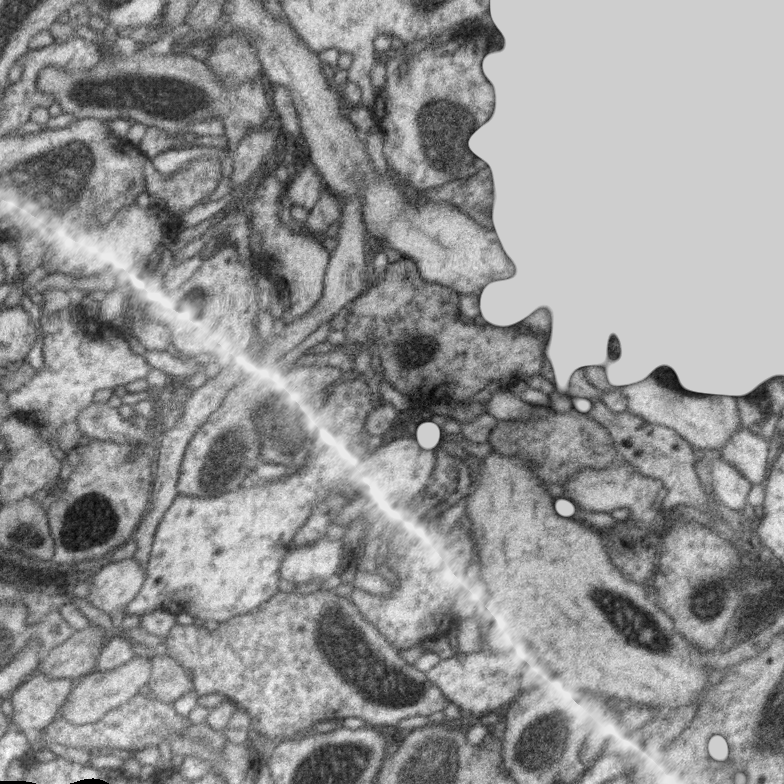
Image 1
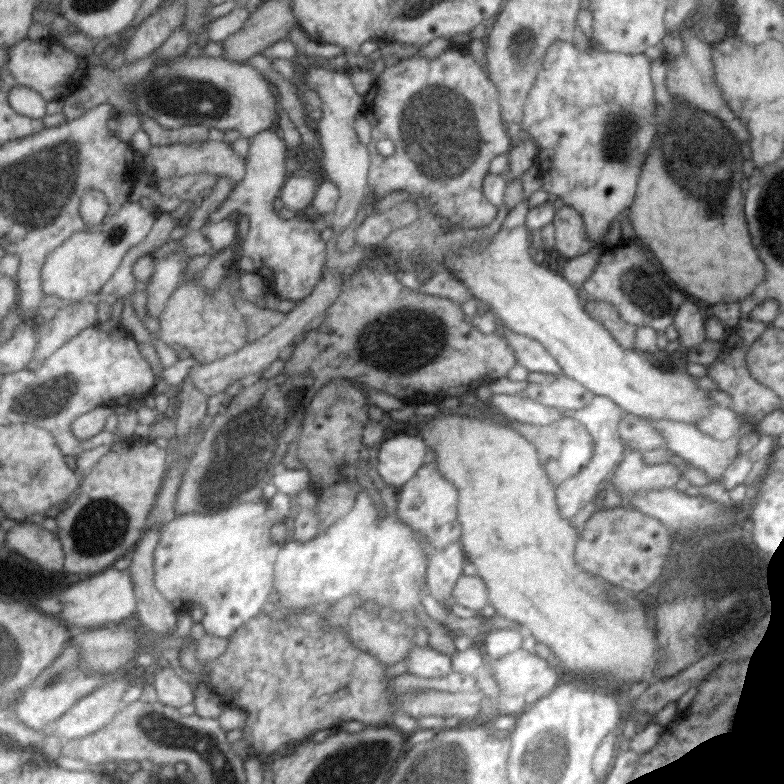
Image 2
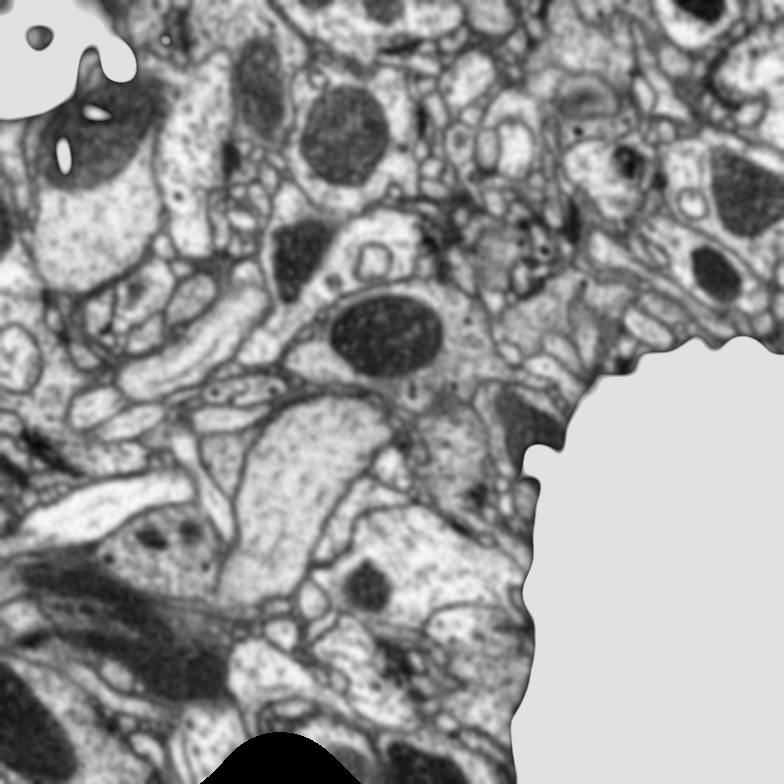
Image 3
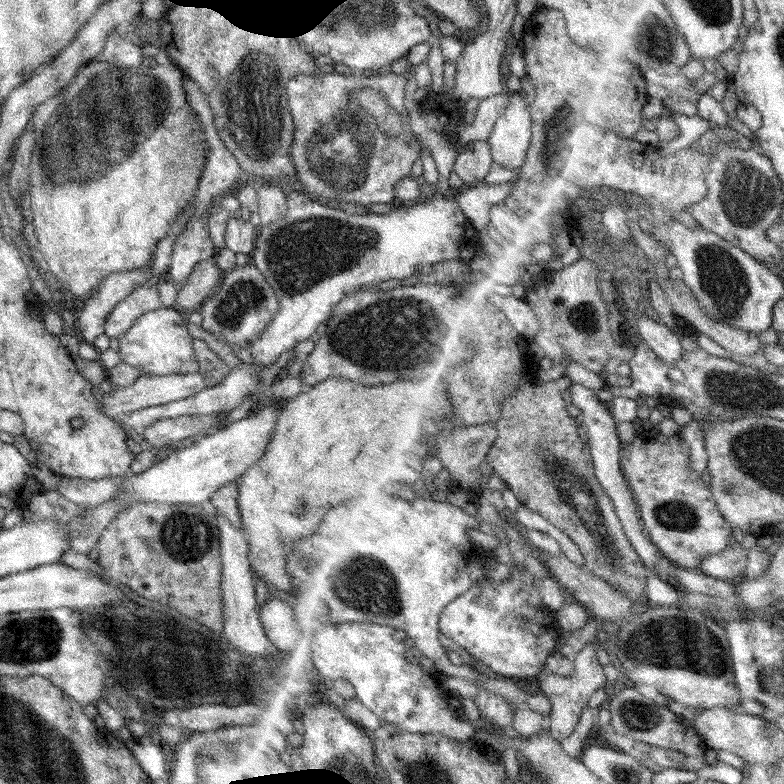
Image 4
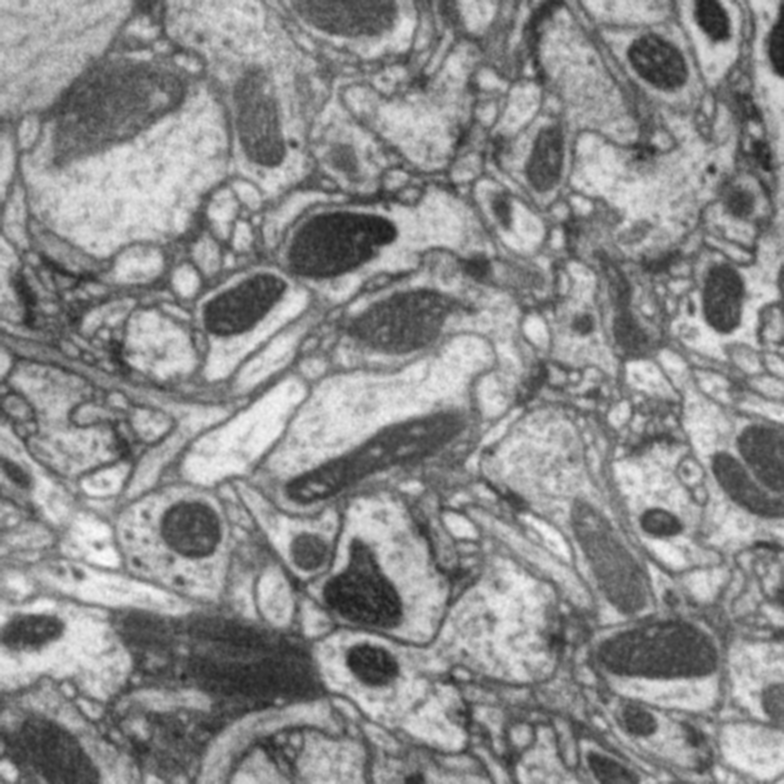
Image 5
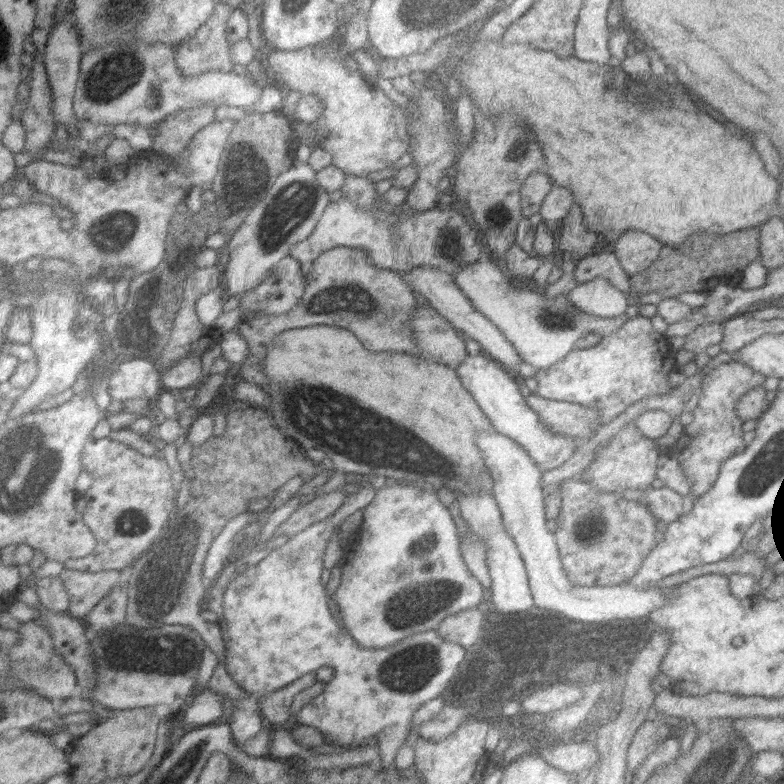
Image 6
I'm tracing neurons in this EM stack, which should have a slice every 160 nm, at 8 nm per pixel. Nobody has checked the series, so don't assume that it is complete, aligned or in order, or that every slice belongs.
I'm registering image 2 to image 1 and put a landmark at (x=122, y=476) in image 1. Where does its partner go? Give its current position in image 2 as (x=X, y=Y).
(x=128, y=481)

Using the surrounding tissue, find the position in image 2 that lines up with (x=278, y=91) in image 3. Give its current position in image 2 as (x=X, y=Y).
(x=505, y=91)

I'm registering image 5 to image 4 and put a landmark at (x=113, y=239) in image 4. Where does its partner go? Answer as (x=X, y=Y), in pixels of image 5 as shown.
(x=116, y=233)

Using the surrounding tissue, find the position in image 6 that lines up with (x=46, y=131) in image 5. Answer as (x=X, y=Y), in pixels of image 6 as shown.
(x=737, y=131)

